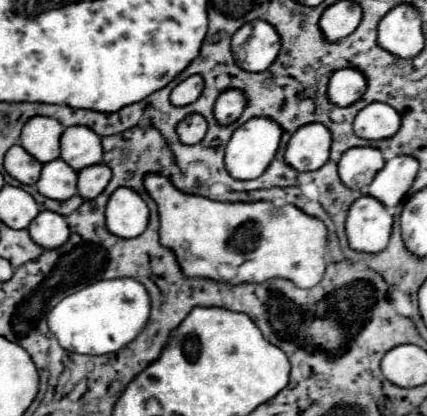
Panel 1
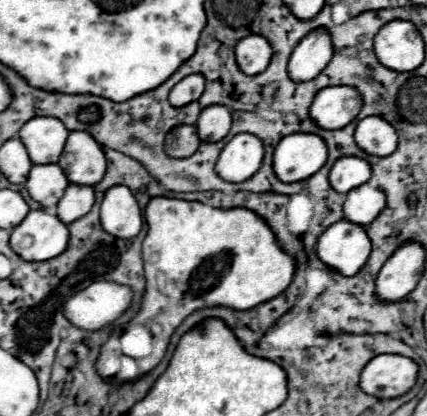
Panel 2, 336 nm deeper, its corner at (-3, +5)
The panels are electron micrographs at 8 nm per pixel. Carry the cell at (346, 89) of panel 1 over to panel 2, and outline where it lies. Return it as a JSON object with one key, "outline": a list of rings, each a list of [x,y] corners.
{"outline":[[[338,85],[320,89],[310,105],[310,119],[326,131],[346,127],[360,113],[362,99],[354,87]]]}

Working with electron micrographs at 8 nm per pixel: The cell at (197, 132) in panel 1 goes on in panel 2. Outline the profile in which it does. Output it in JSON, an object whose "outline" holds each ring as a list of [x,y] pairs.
{"outline":[[[180,125],[170,129],[164,141],[164,151],[168,157],[190,157],[200,145],[196,127],[192,125]]]}

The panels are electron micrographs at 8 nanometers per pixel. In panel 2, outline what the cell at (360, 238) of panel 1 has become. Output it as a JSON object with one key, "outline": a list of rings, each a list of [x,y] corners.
{"outline":[[[346,219],[330,225],[316,243],[316,255],[320,261],[340,275],[356,275],[370,255],[370,239],[364,227]]]}

